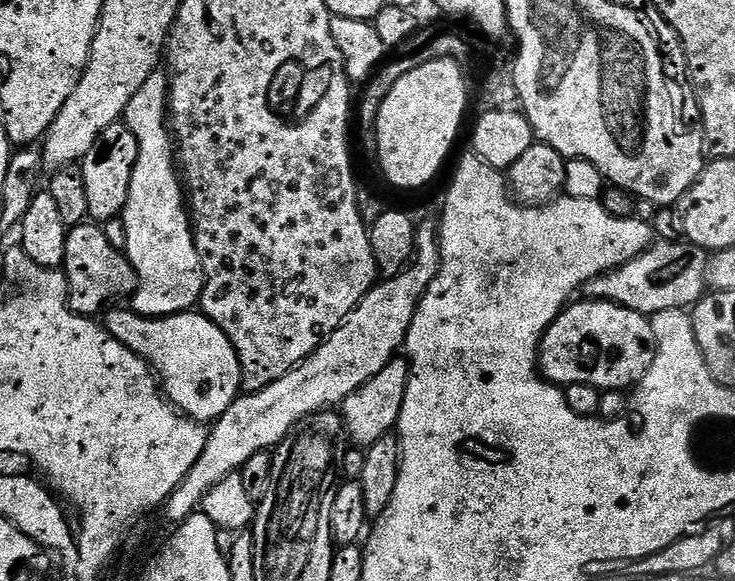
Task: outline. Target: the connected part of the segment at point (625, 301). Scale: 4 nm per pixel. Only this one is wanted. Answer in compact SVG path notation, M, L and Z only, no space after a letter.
M691 242L684 244L653 243L640 256L616 269L595 276L582 292L590 300L608 300L623 308L654 318L660 312L691 309L706 295L708 256L705 249Z

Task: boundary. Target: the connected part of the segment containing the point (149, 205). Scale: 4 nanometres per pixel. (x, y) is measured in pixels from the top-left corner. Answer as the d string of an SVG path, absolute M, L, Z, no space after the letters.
M149 82L136 91L126 106L123 123L138 138L138 162L130 178L130 194L122 219L126 226L123 251L136 272L136 290L131 307L140 316L173 316L195 309L204 289L204 267L192 233L192 217L186 203L186 188L178 171L178 152L170 131L167 83Z

